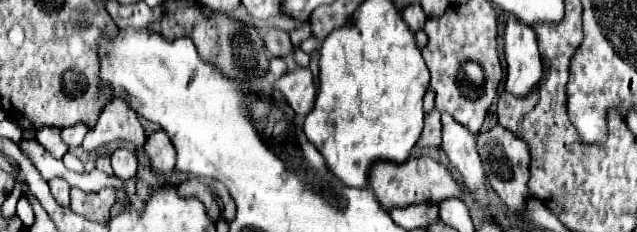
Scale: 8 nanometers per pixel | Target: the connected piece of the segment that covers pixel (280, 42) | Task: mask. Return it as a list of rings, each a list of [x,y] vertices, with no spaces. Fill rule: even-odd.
[[[269,30],[265,36],[265,46],[267,50],[271,52],[271,56],[279,56],[279,58],[287,58],[287,56],[293,56],[295,52],[295,46],[291,44],[291,38],[285,30]]]

